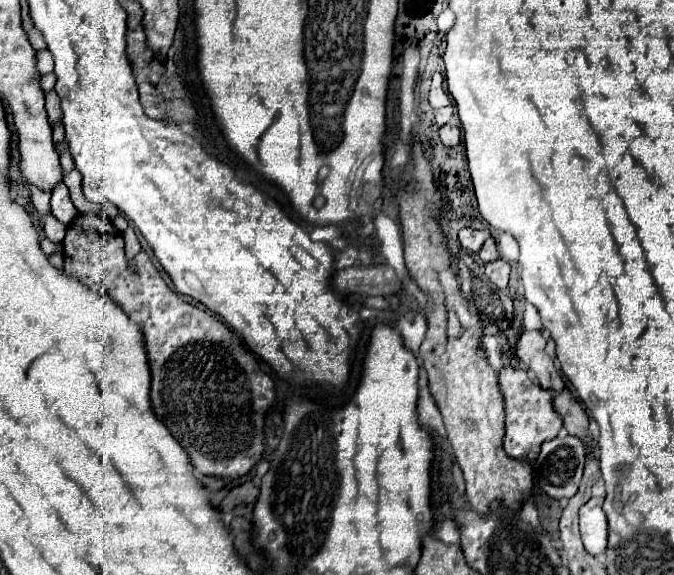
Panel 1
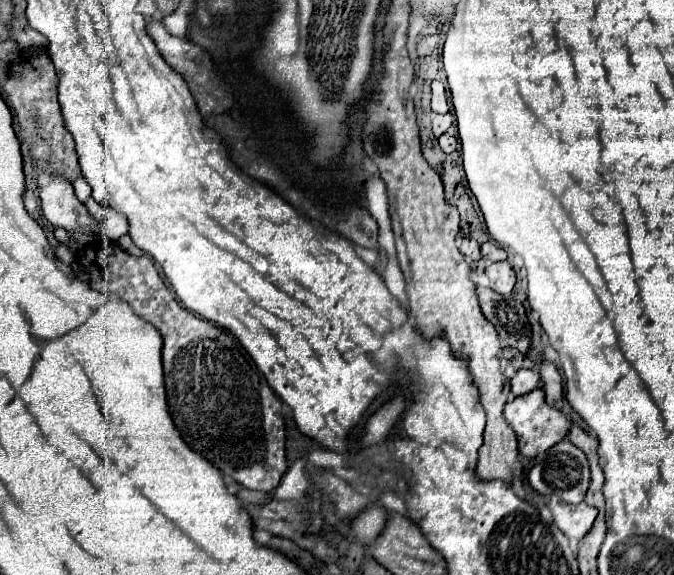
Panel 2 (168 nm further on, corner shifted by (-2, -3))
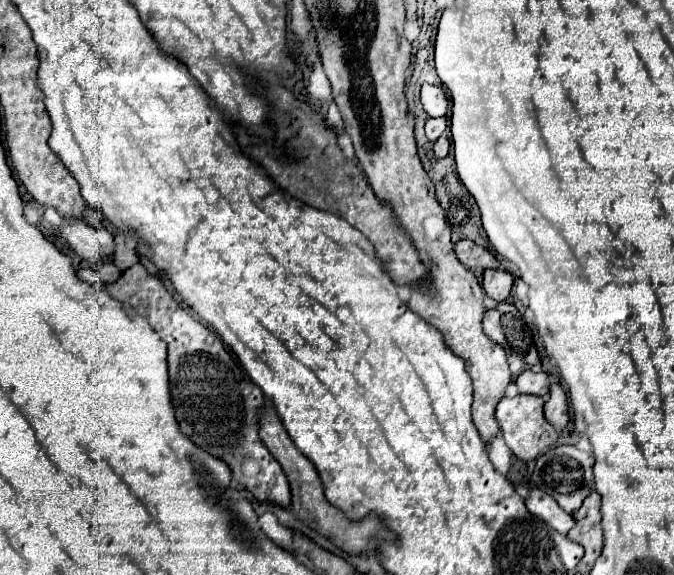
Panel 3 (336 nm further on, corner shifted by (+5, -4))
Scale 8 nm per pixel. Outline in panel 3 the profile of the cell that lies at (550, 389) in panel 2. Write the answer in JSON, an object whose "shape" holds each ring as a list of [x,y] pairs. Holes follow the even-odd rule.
{"shape":[[[552,383],[552,385],[550,385],[548,401],[544,403],[544,417],[546,417],[548,423],[552,423],[558,431],[562,431],[562,429],[566,427],[566,423],[570,421],[566,391],[560,387],[560,383]]]}

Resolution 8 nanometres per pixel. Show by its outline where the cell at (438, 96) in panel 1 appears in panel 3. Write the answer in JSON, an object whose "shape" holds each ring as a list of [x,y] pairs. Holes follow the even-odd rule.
{"shape":[[[430,83],[422,85],[422,105],[430,117],[444,117],[448,113],[448,99],[442,87]]]}

